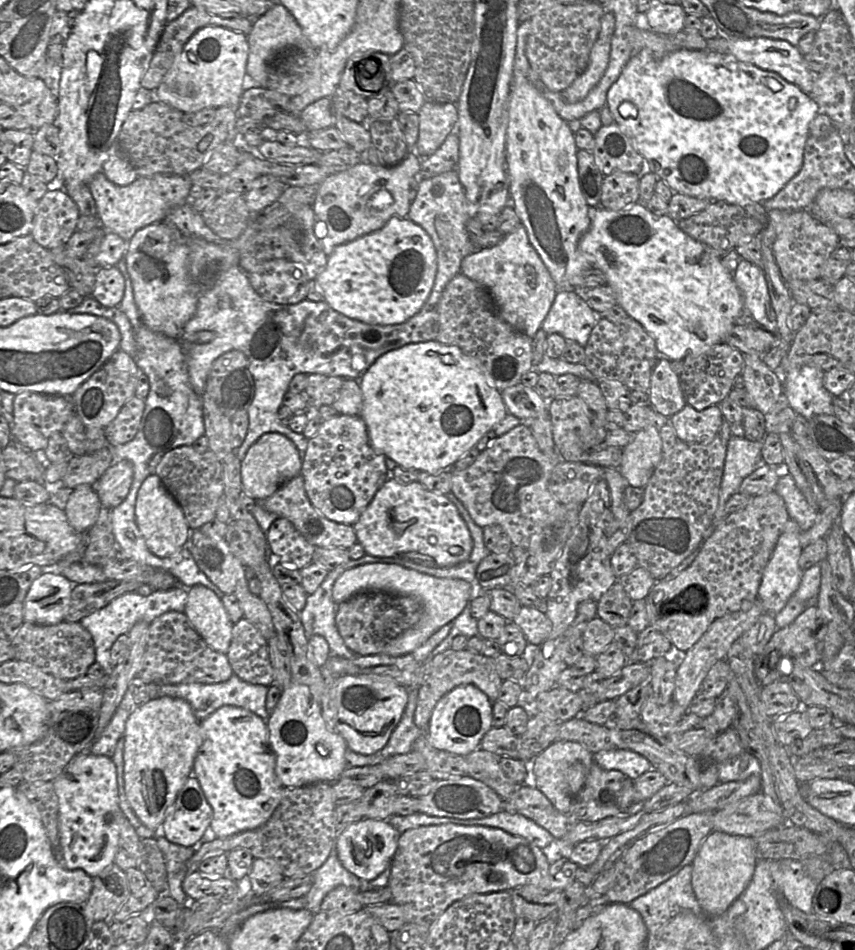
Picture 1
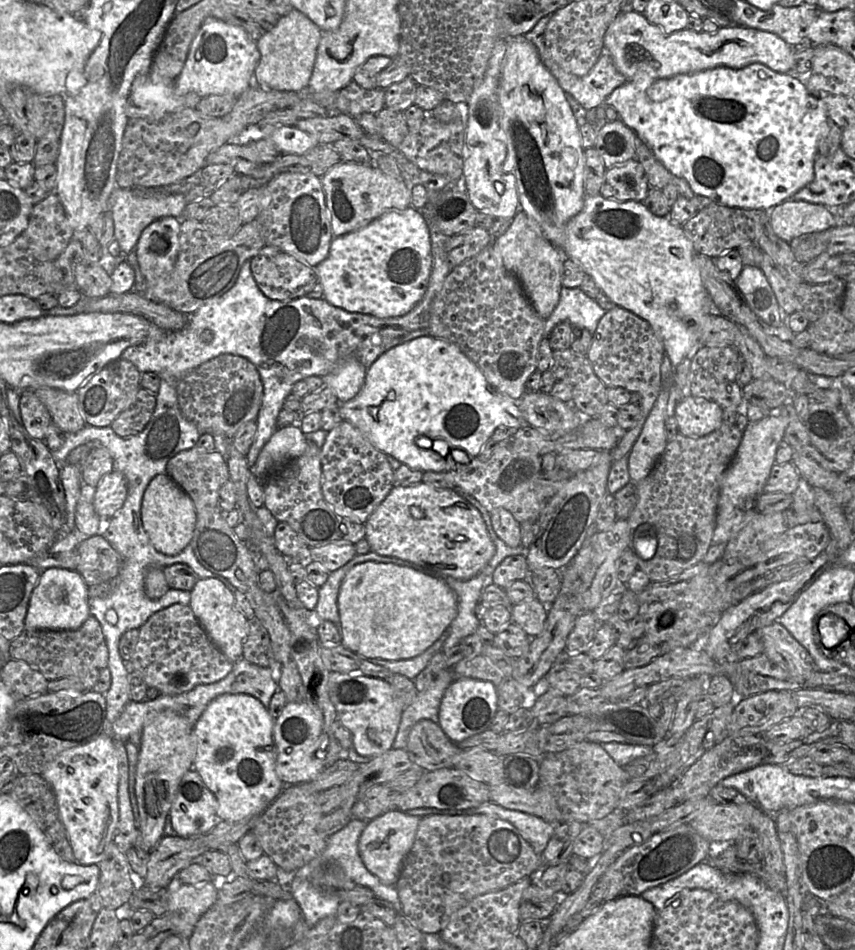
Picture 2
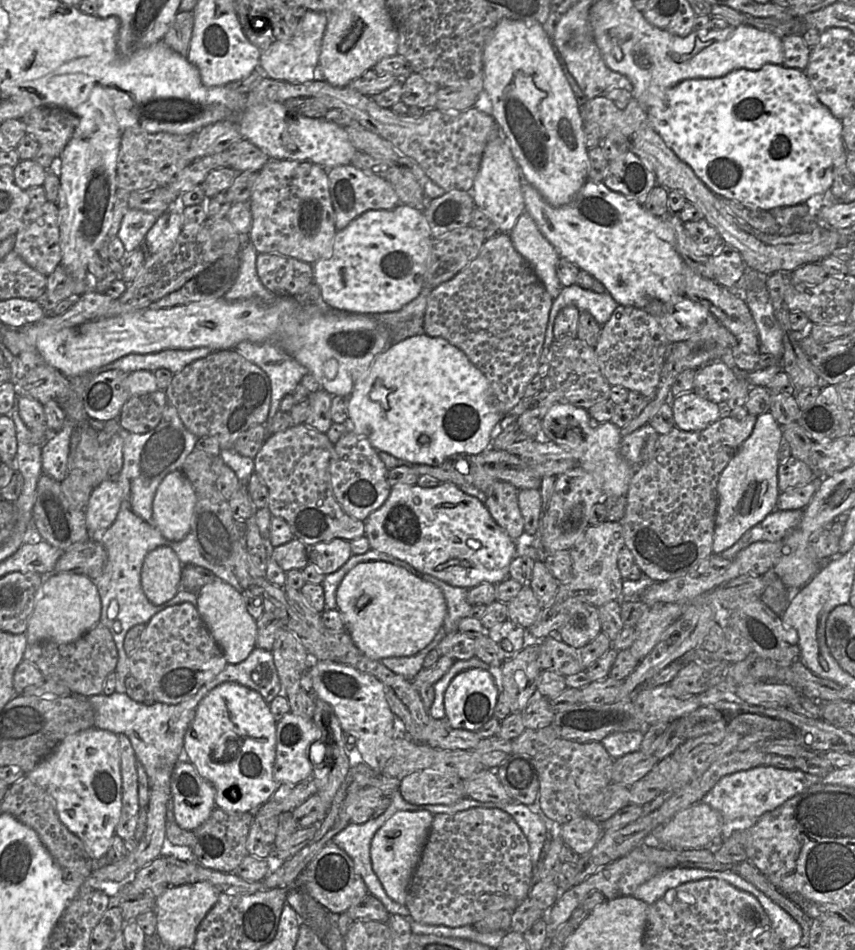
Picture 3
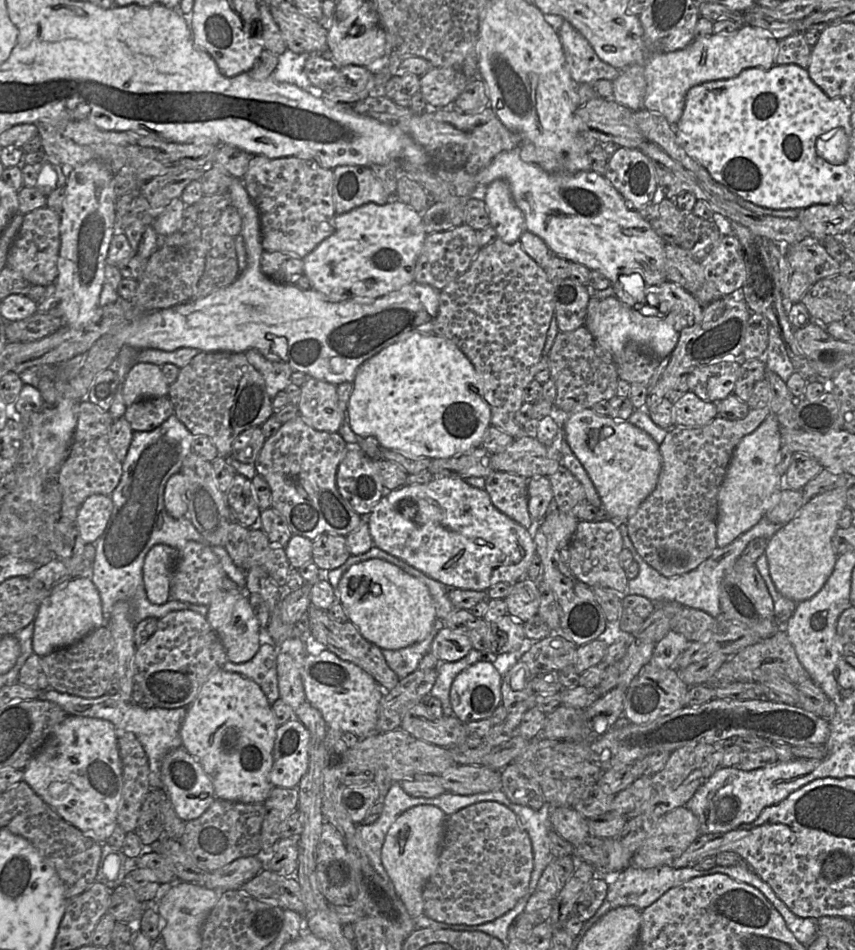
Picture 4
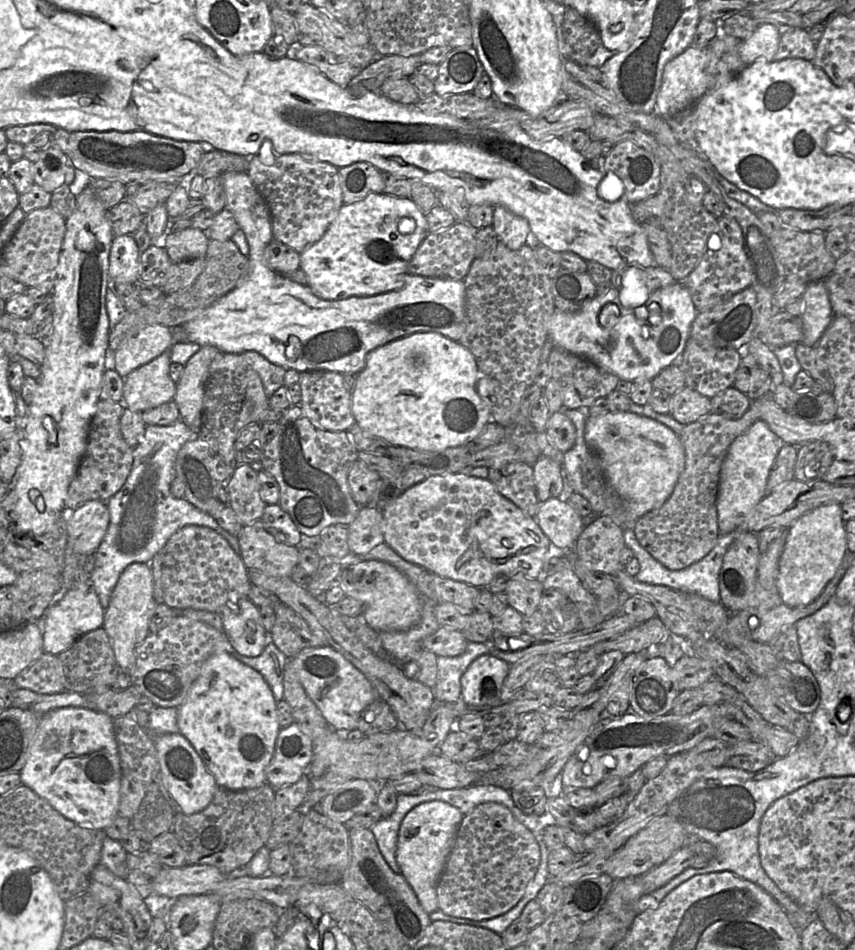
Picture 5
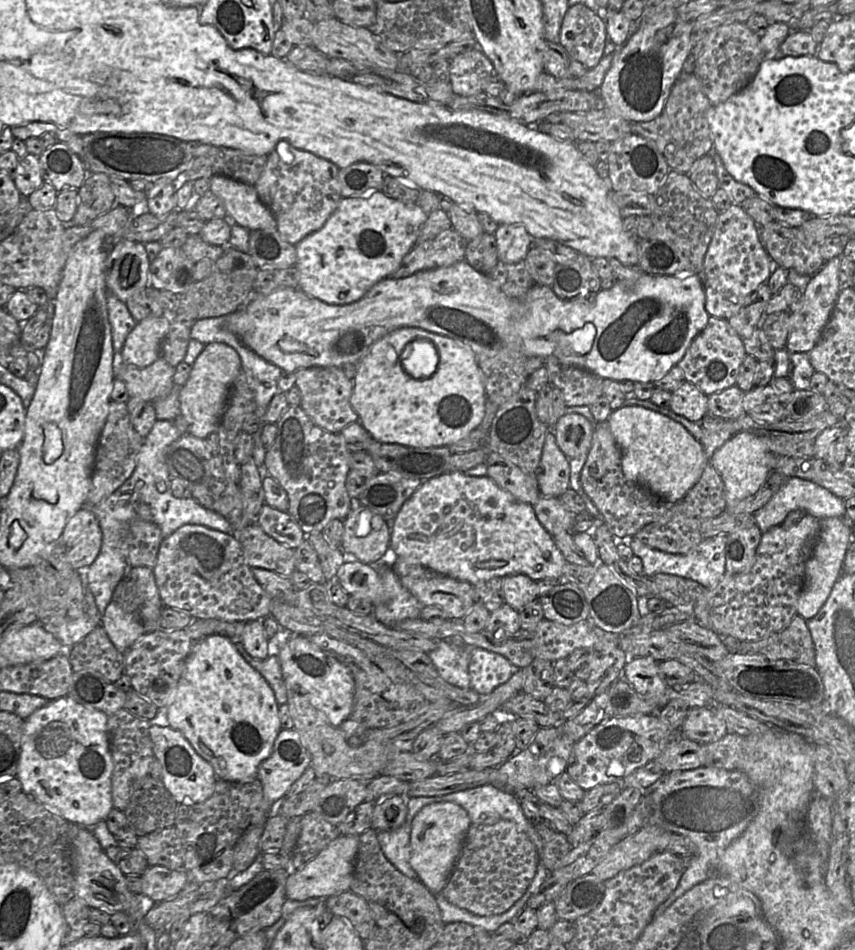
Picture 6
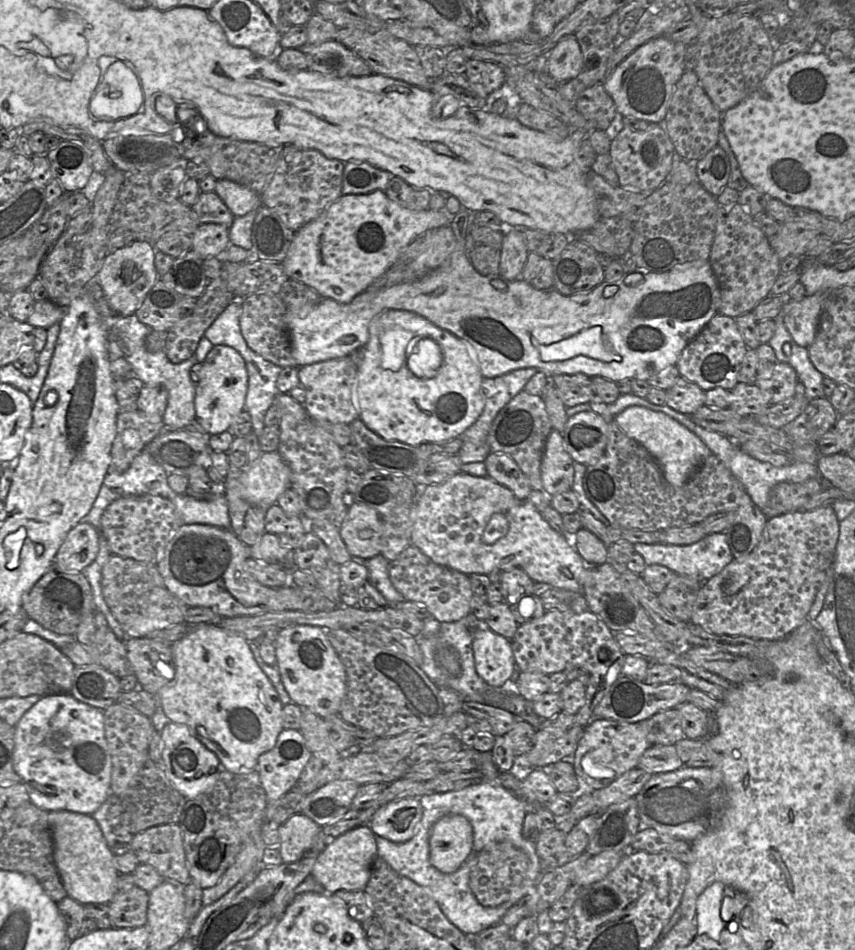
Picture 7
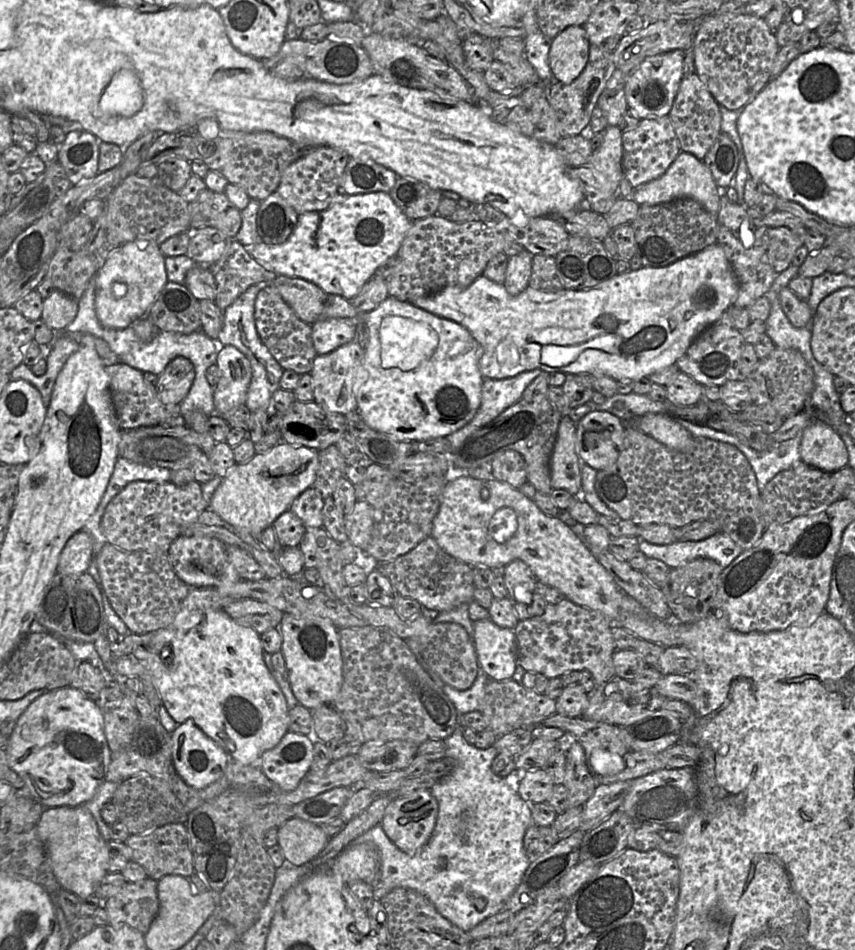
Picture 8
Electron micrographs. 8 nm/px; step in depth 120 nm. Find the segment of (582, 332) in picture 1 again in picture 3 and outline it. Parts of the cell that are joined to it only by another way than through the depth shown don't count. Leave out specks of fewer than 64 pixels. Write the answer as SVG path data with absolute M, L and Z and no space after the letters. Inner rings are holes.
M573 284L562 287L558 297L553 301L549 313L549 320L545 334L543 347L549 348L554 342L554 323L558 313L566 306L573 305L577 309L589 312L603 326L612 316L619 304L609 292L596 293Z

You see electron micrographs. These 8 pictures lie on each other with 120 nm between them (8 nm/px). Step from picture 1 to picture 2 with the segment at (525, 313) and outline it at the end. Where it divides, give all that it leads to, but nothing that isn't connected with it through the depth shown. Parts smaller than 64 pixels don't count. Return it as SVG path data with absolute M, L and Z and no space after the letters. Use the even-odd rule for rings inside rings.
M518 211L508 230L492 241L508 272L513 274L536 313L546 320L556 308L562 288L564 251L550 242L538 224L524 211Z

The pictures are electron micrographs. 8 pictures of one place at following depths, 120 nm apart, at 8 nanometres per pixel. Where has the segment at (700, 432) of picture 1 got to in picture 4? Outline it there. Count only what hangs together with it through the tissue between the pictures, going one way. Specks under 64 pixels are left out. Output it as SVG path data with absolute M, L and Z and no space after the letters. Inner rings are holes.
M687 391L675 399L674 424L690 428L701 427L717 417L716 403L699 398L692 391Z

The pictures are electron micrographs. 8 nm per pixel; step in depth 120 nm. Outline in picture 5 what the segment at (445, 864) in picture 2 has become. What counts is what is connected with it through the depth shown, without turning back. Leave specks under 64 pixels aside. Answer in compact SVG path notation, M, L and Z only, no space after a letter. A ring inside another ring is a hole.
M488 802L464 815L436 892L438 909L449 916L480 921L505 914L523 897L541 859L533 833L504 805Z

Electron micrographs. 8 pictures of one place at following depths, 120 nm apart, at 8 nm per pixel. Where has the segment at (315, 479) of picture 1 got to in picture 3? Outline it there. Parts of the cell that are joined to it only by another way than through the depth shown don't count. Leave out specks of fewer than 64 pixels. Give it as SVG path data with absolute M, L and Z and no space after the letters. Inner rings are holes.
M348 430L334 444L329 462L329 474L334 497L343 511L354 519L365 521L388 498L391 486L387 480L388 469L378 451L369 441Z

